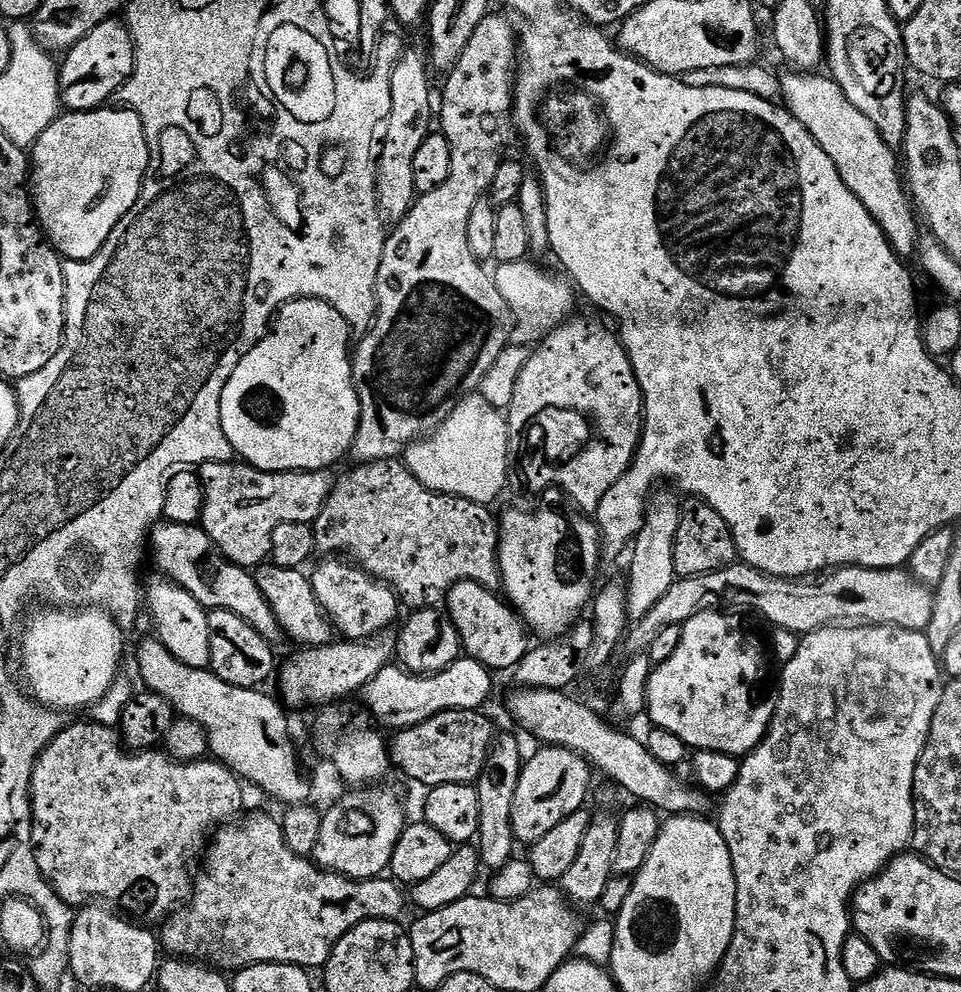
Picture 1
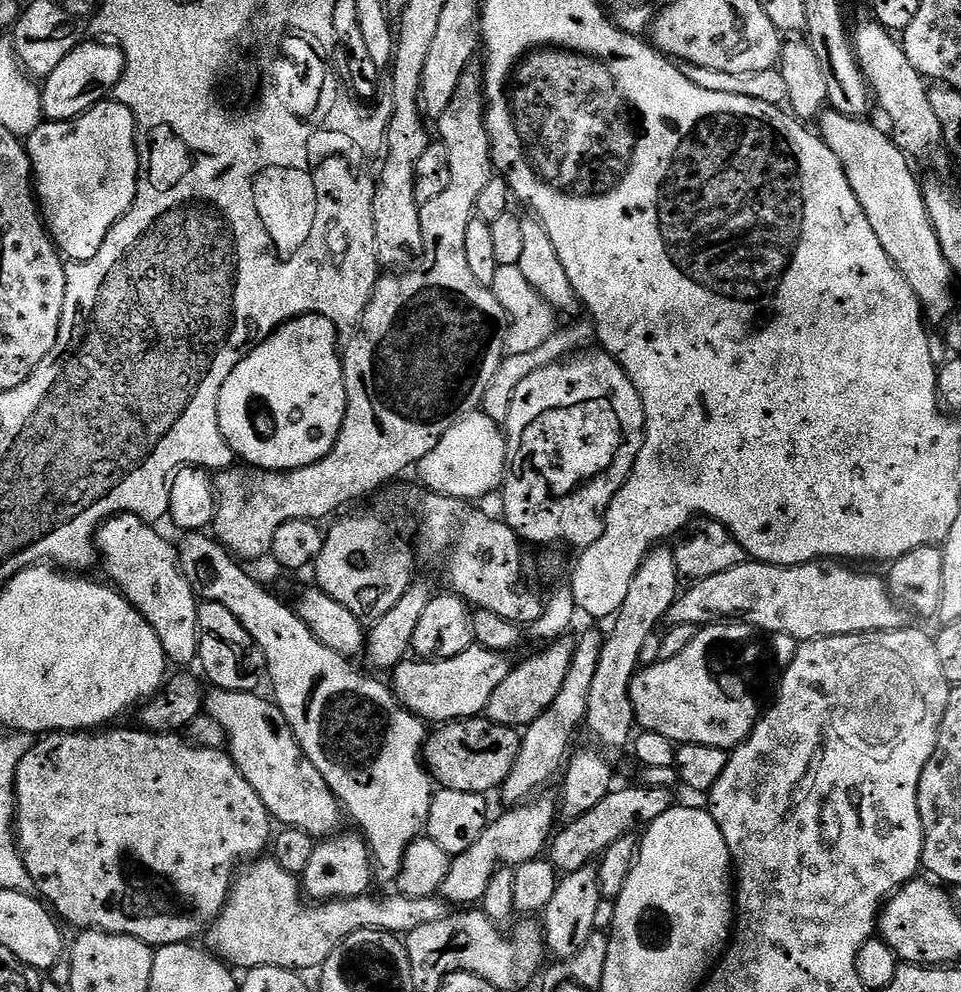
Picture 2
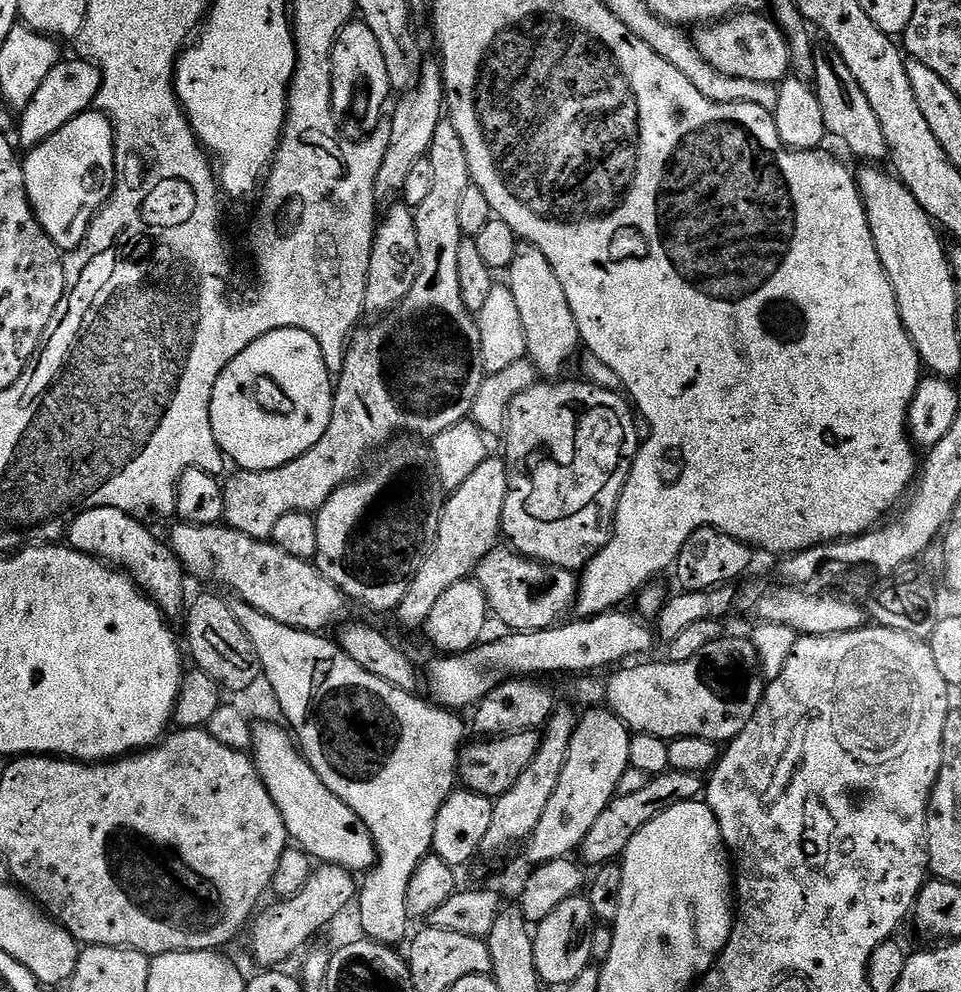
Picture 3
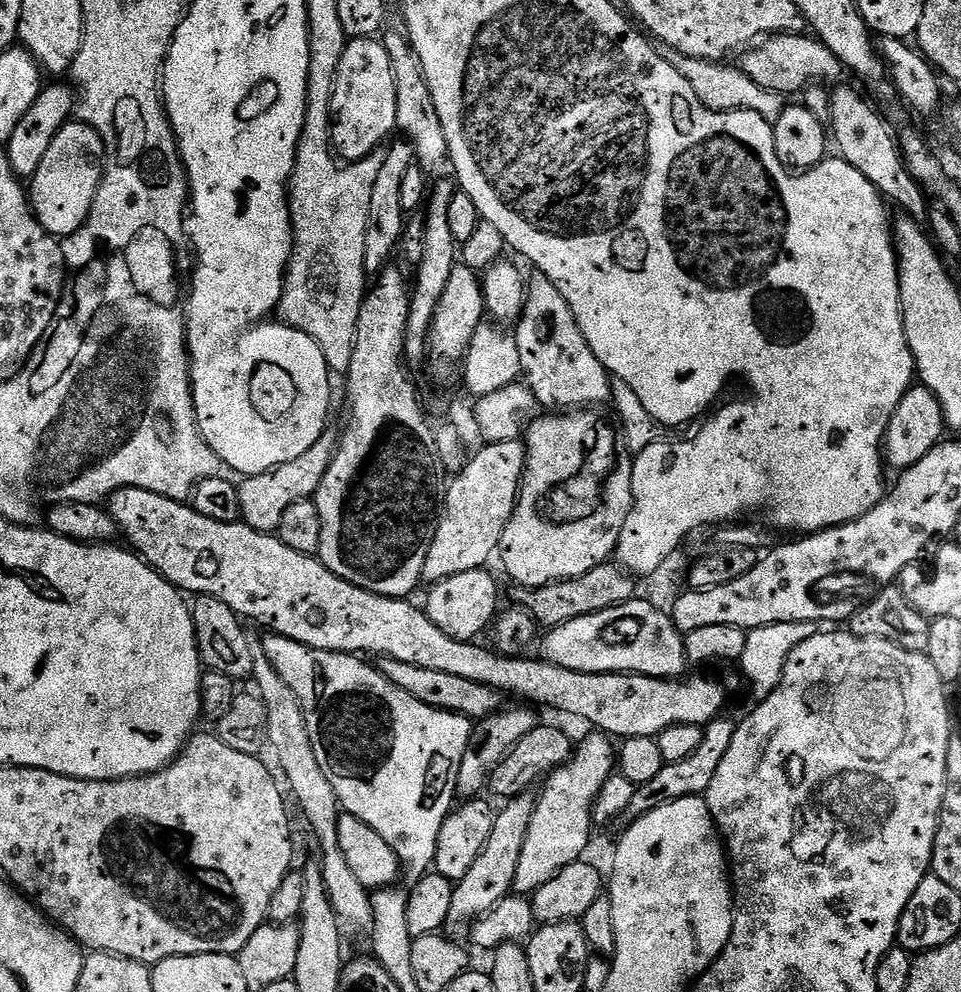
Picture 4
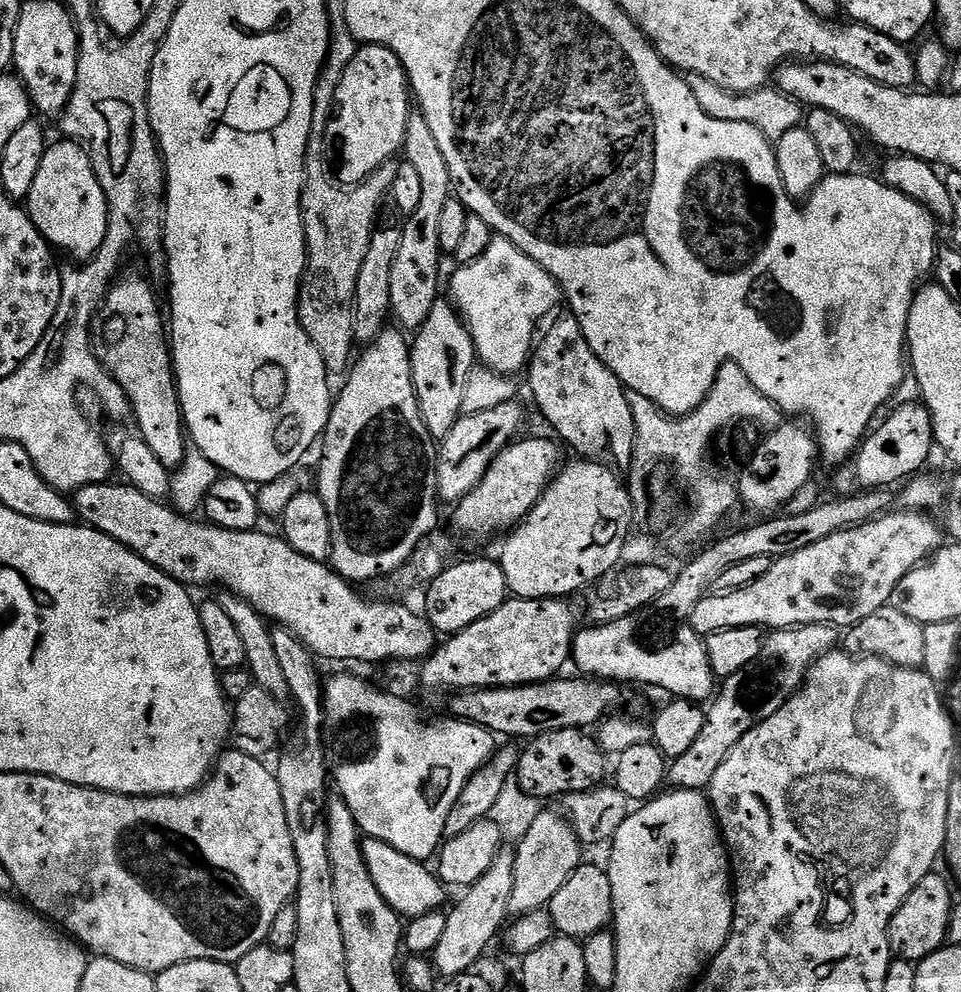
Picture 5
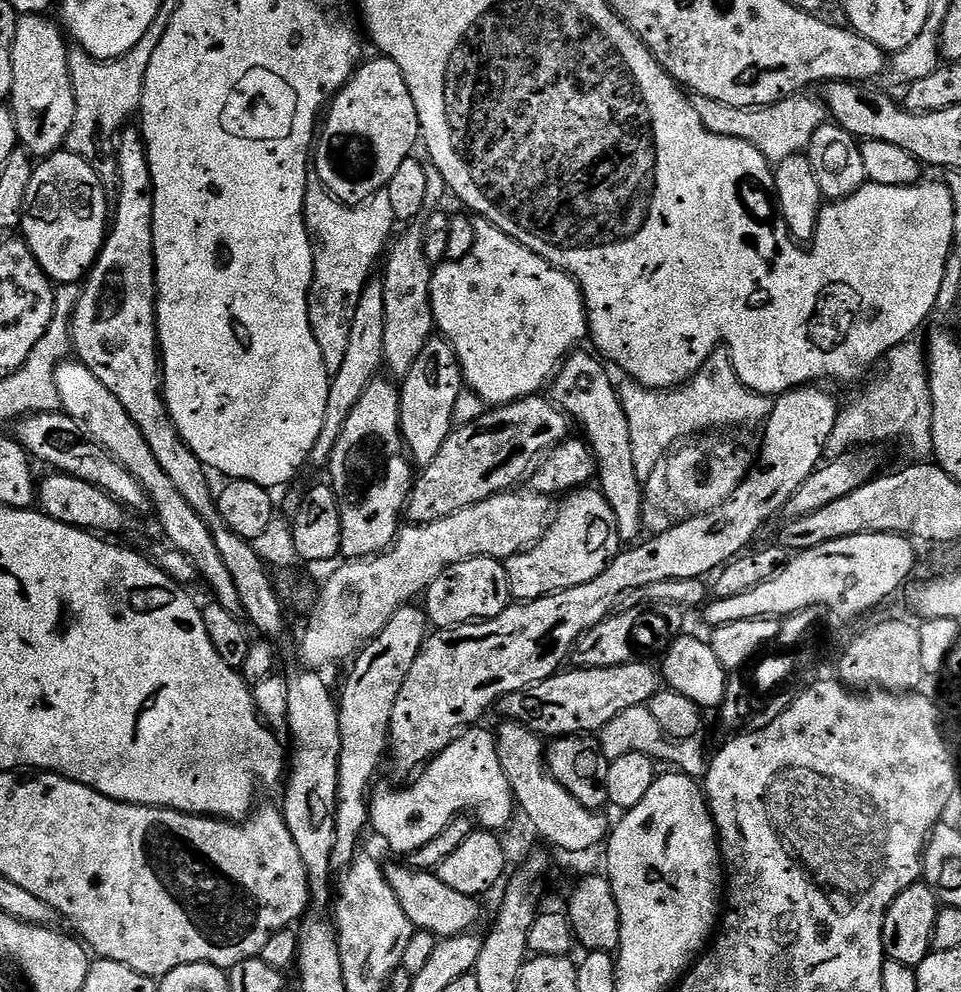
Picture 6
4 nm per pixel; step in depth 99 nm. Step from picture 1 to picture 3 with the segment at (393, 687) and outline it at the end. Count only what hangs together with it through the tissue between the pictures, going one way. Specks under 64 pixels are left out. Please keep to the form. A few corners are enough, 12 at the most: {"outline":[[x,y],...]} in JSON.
{"outline":[[625,610],[513,632],[426,668],[439,707],[471,709],[498,682],[592,674],[654,632]]}

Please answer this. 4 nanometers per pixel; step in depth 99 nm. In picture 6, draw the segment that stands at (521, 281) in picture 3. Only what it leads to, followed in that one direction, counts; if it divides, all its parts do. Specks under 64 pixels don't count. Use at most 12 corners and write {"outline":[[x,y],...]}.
{"outline":[[577,350],[558,373],[558,404],[584,427],[599,491],[621,541],[643,532],[634,470],[617,385]]}

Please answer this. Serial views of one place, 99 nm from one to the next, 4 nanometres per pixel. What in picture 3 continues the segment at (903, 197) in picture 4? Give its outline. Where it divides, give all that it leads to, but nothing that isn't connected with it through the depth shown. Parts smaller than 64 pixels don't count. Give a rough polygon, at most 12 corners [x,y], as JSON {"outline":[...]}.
{"outline":[[815,49],[825,133],[860,162],[887,161],[886,134],[842,54]]}

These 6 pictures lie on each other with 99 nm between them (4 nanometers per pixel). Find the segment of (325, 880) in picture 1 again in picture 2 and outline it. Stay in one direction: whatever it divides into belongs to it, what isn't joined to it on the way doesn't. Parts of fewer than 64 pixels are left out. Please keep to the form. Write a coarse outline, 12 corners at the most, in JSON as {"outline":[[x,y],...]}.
{"outline":[[278,861],[239,869],[206,933],[236,970],[316,970],[350,934],[407,934],[450,914],[436,896],[307,908]]}

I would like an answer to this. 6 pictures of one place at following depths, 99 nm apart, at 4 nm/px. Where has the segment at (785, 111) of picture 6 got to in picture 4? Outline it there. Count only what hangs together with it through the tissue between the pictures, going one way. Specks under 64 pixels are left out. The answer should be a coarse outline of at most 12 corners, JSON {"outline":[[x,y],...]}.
{"outline":[[659,54],[715,112],[753,112],[776,121],[785,97],[739,66]]}

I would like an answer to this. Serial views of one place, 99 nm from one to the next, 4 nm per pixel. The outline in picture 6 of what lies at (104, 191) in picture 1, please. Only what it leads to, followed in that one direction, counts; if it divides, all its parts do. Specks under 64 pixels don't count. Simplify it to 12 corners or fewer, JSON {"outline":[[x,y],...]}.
{"outline":[[85,157],[32,170],[22,239],[56,286],[79,285],[110,227]]}

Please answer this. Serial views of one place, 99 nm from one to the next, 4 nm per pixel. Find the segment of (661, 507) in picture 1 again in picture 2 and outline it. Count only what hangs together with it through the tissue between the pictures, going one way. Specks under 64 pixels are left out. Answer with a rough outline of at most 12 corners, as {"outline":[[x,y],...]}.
{"outline":[[657,546],[604,638],[586,730],[634,736],[632,679],[682,591],[676,553]]}

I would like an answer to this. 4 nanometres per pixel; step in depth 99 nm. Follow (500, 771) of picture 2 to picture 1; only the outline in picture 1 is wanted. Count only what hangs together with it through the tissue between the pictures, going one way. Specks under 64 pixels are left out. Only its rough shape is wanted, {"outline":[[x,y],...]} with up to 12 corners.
{"outline":[[443,712],[390,740],[412,780],[475,785],[498,732]]}

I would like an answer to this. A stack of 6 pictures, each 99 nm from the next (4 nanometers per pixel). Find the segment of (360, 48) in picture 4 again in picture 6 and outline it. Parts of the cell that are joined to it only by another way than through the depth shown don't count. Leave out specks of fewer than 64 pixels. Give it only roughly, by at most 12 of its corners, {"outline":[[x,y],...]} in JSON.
{"outline":[[365,59],[331,101],[315,176],[367,204],[417,151],[398,62]]}

